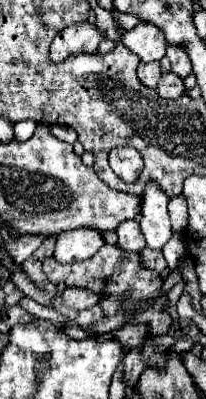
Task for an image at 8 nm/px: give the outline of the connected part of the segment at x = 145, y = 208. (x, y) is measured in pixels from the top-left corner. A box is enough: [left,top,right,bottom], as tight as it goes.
[140,183,170,249]

